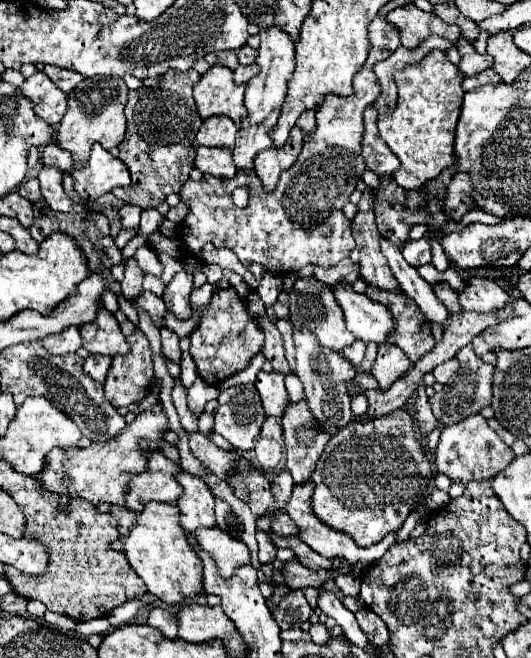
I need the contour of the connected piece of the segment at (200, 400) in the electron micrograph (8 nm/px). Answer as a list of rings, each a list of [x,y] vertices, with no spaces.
[[[198,377],[194,381],[194,385],[188,389],[188,409],[194,413],[194,415],[200,415],[204,411],[204,405],[210,401],[210,399],[216,399],[220,395],[220,391],[212,385],[208,385],[202,377]]]

